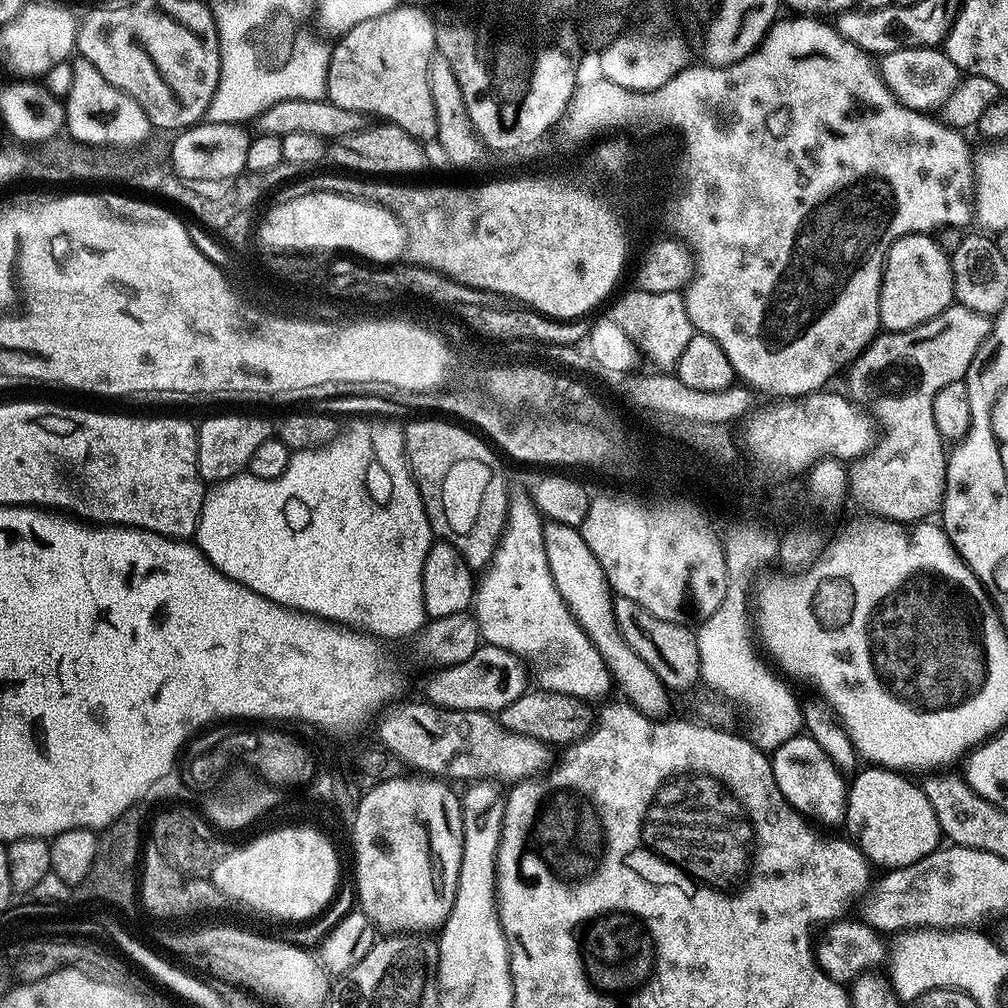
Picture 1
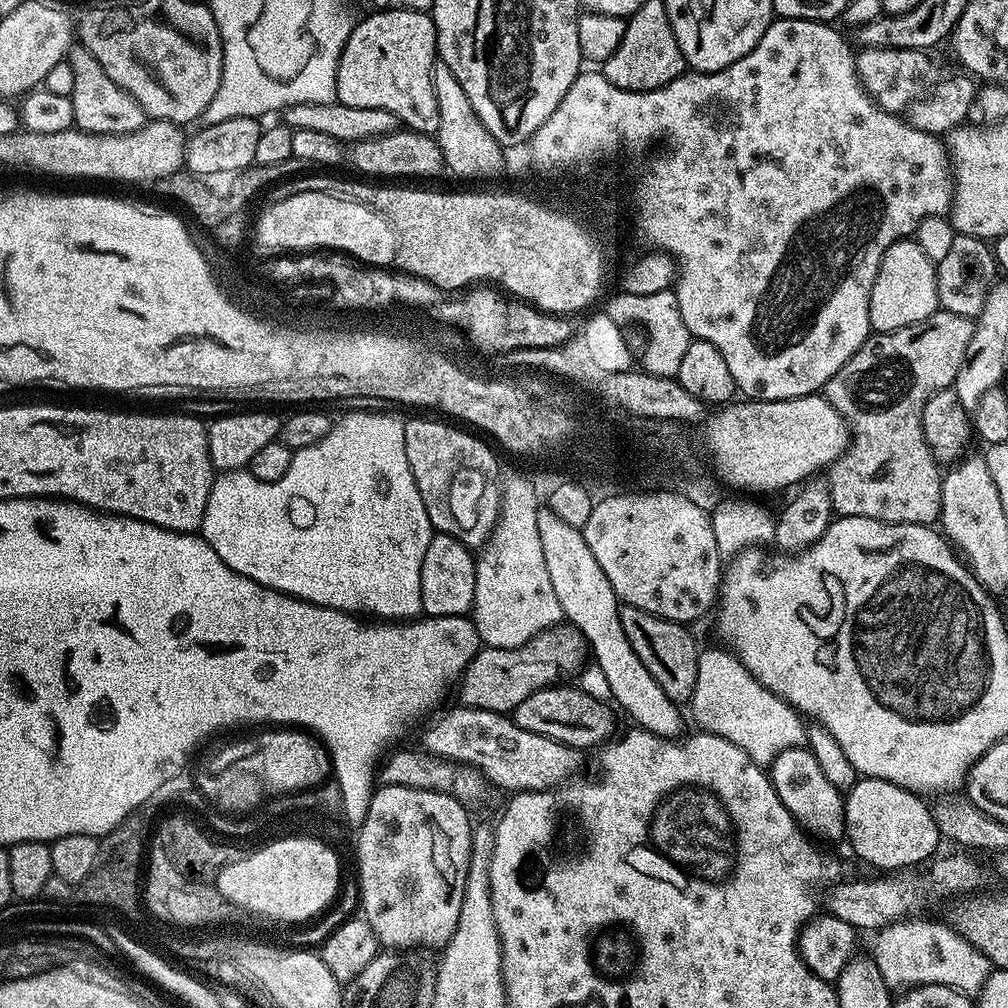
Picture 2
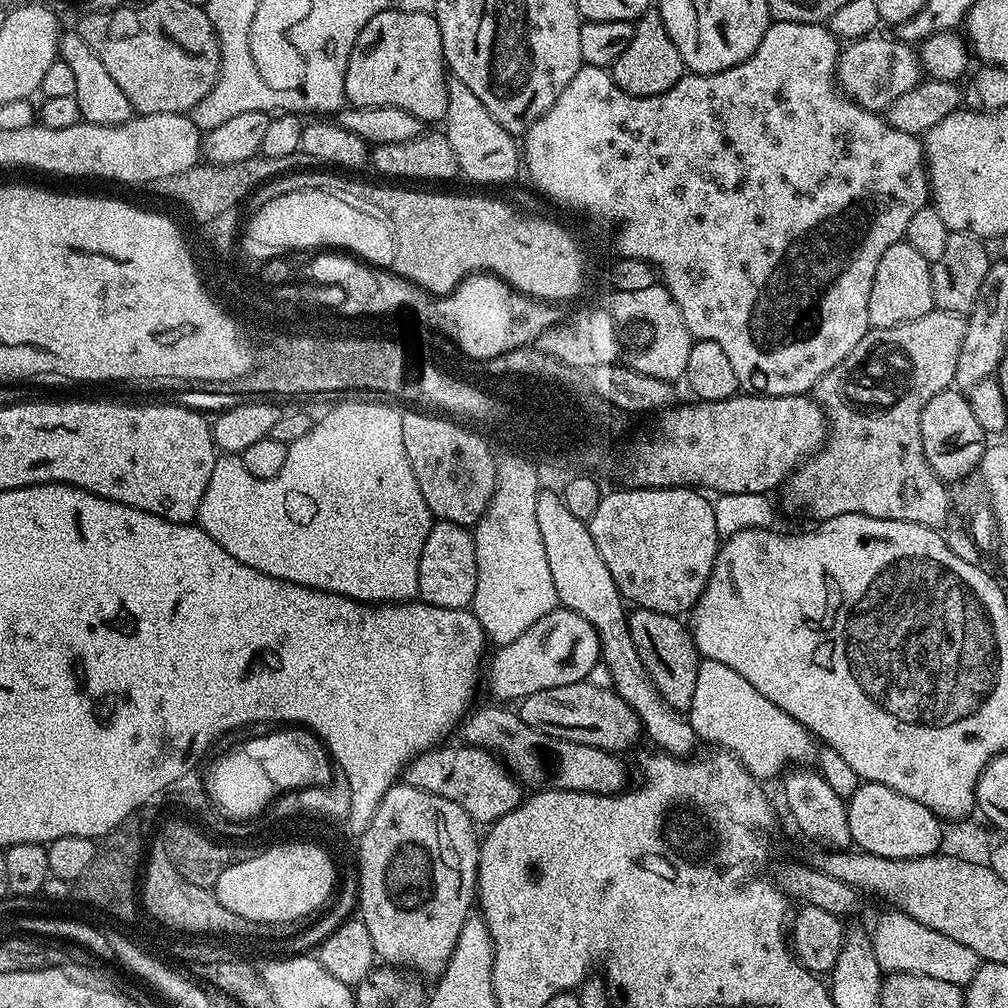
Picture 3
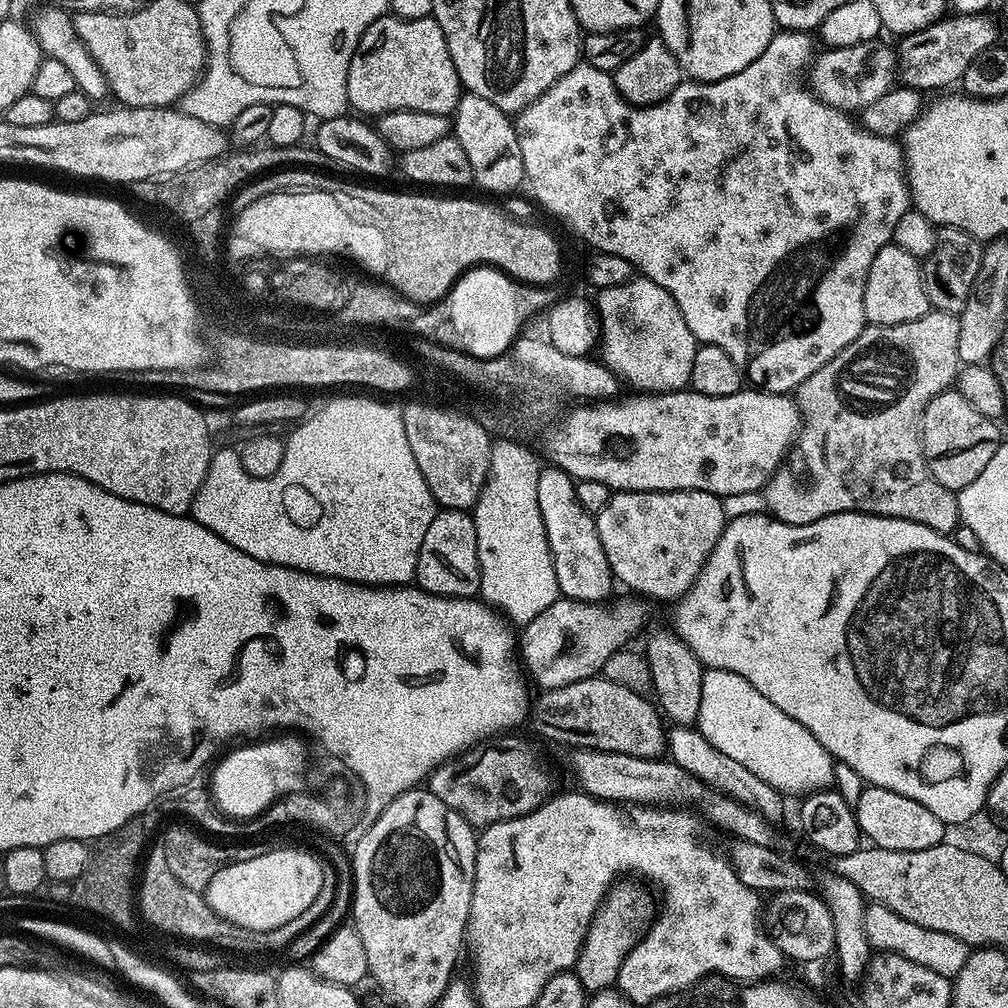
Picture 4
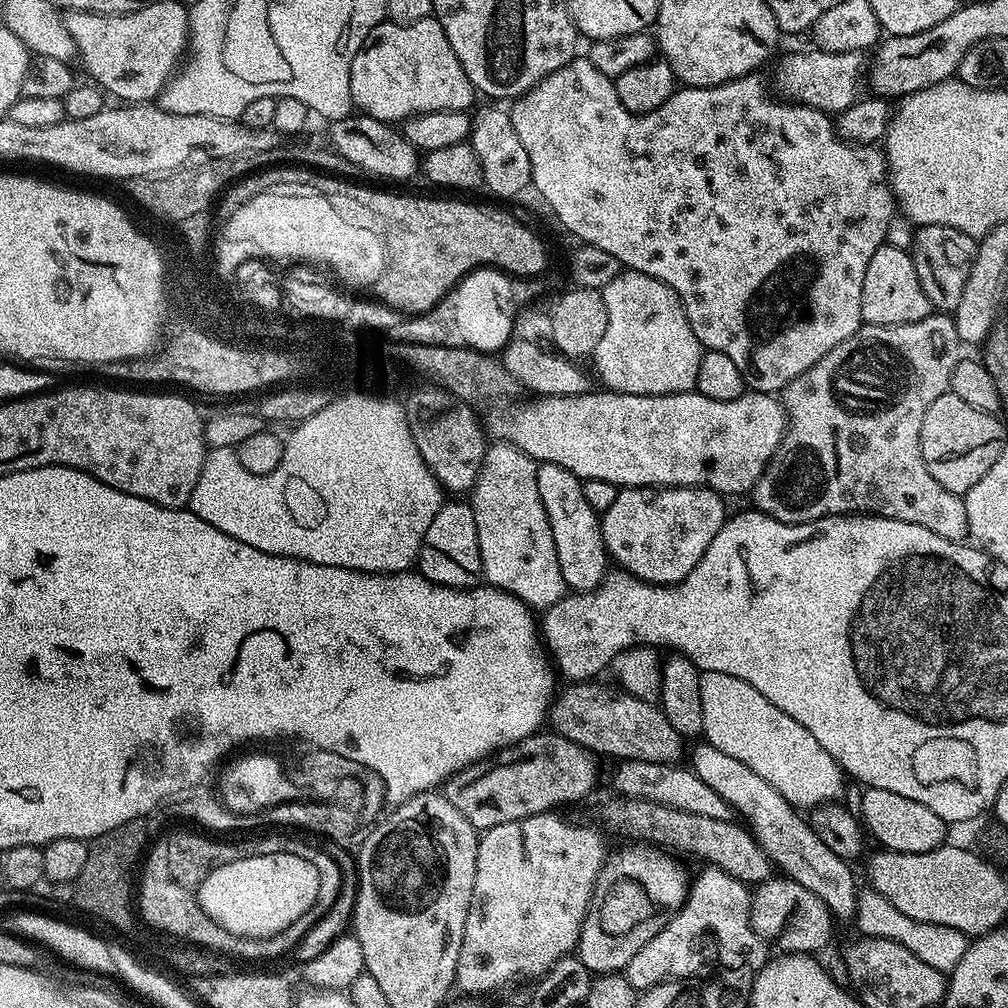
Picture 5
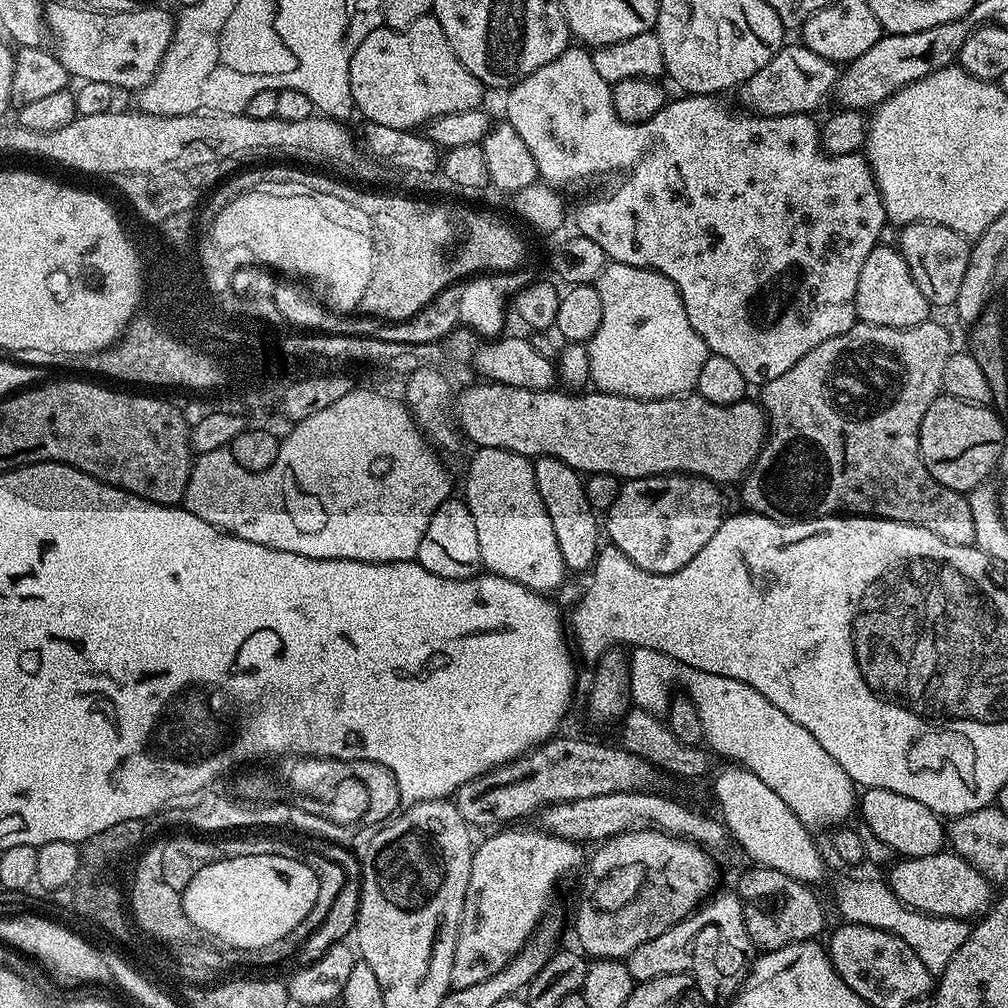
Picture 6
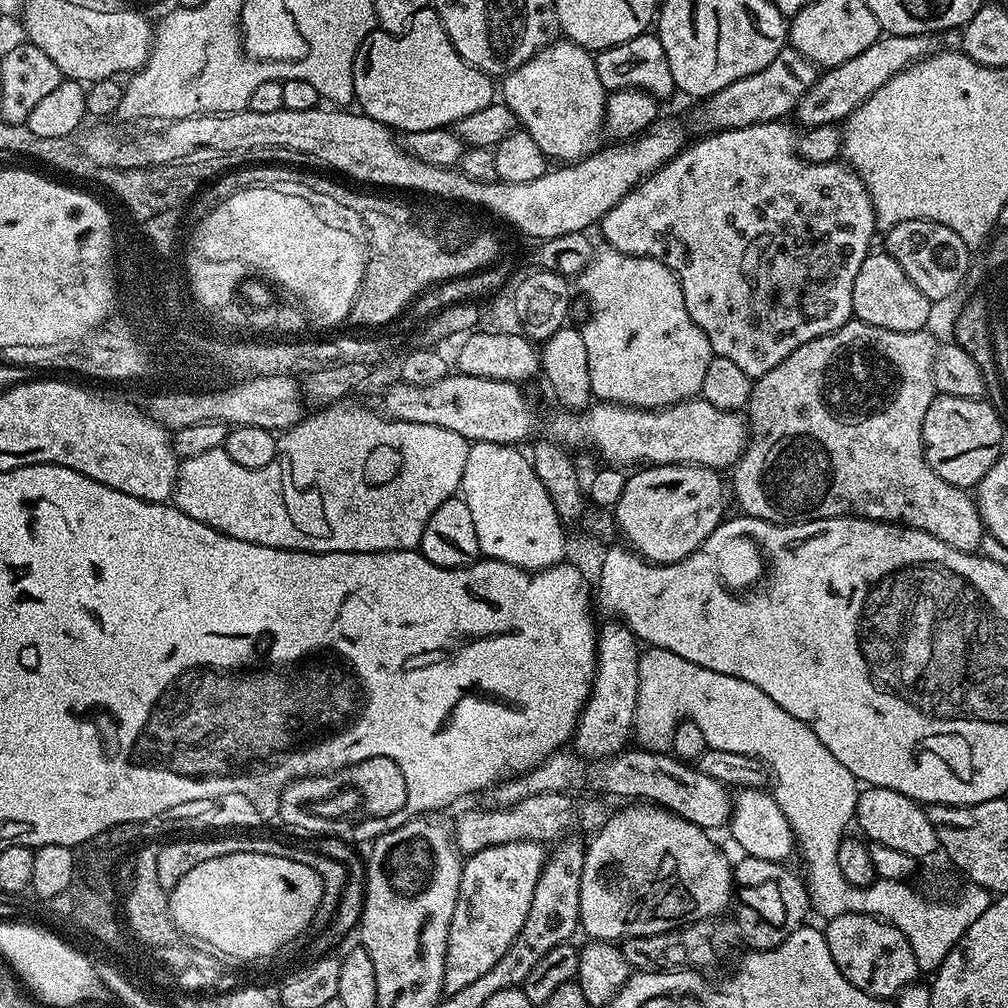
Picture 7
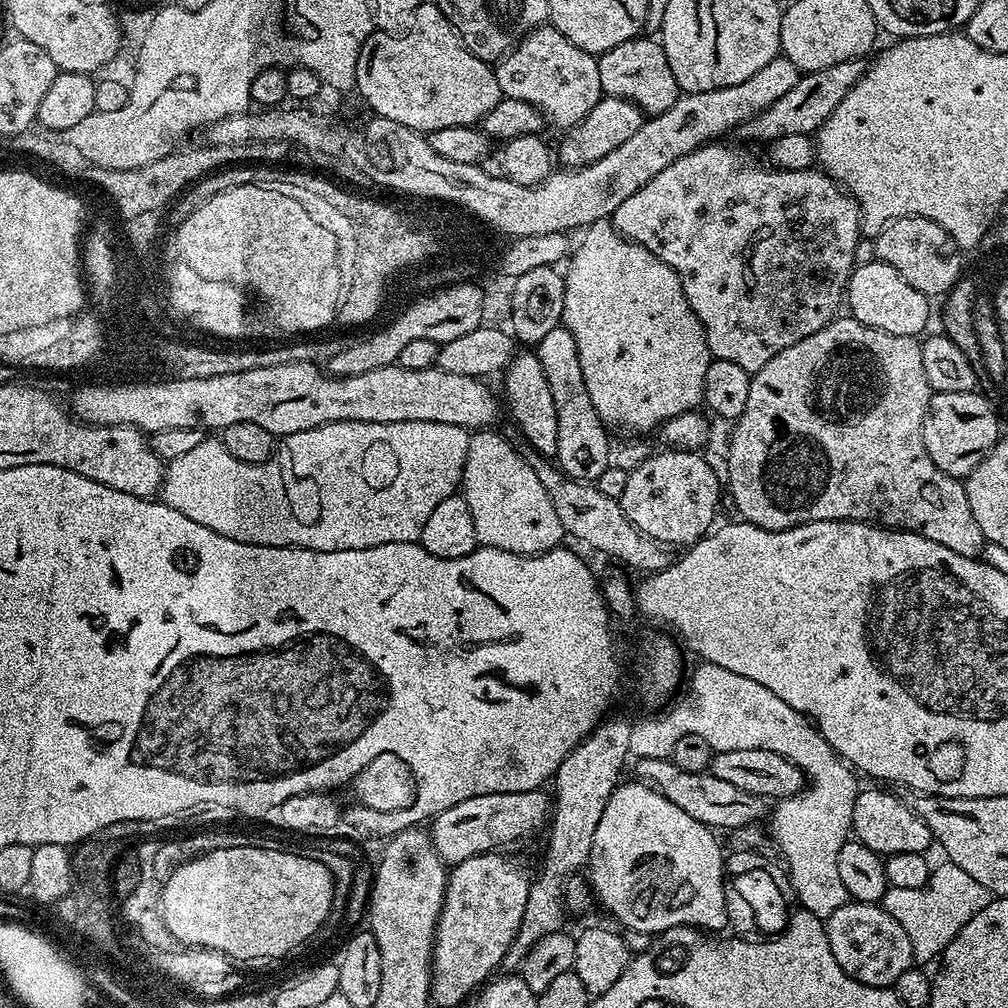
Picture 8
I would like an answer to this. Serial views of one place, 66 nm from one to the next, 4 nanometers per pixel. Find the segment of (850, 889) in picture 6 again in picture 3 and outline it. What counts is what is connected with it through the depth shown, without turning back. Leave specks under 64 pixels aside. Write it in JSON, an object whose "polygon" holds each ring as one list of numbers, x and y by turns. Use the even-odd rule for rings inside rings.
{"polygon":[[891,911,886,913,877,922,876,929,871,929,870,932,880,969,888,974,905,972,930,978,942,978,942,982,967,986,982,963,974,950,947,937,946,934,939,933,938,930,932,930,929,926,916,922,914,918,902,911]]}

